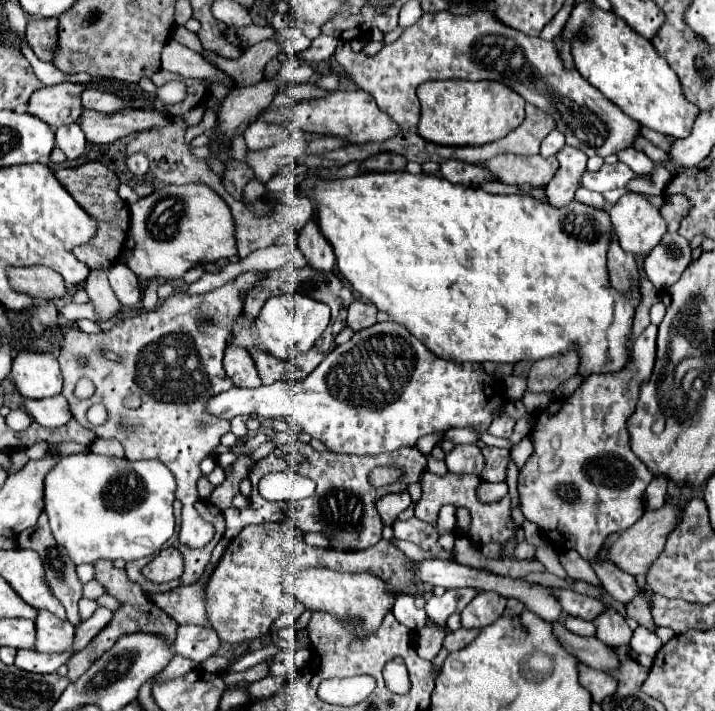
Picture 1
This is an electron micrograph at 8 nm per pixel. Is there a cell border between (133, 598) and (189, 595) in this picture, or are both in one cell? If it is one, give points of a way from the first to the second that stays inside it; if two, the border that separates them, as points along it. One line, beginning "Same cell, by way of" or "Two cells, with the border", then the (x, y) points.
Two cells, with the border (148, 595), (149, 600), (151, 600), (151, 602), (154, 602), (158, 607), (161, 607), (161, 610), (164, 610), (169, 616), (172, 616), (178, 625)

